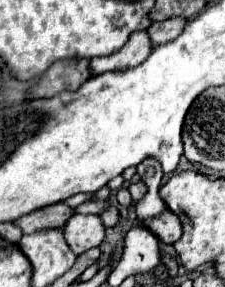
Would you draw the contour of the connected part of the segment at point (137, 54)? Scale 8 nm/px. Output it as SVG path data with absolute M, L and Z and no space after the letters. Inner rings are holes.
M145 30L143 32L133 32L119 52L113 52L113 54L101 56L101 58L93 58L89 62L91 74L99 76L103 72L135 68L137 64L141 64L151 54L151 50L153 50L153 46L151 46L151 40L147 36L147 32Z

